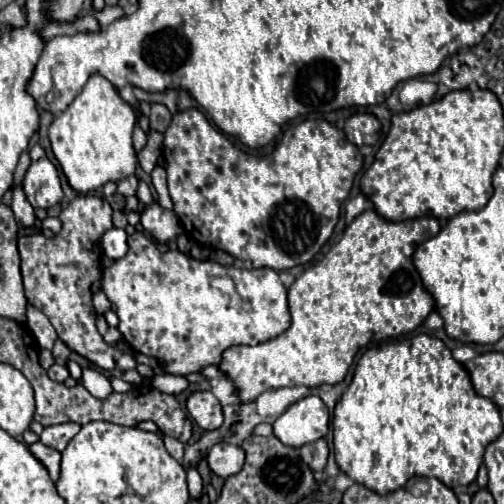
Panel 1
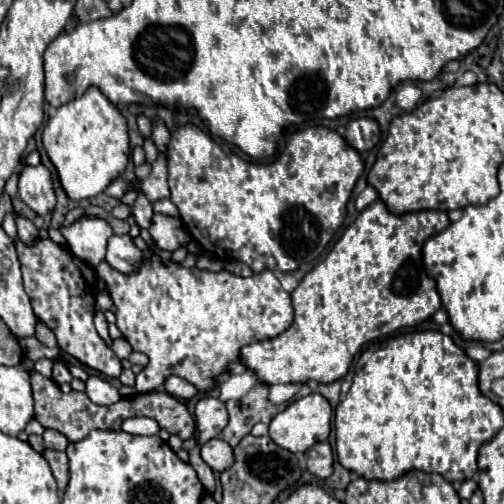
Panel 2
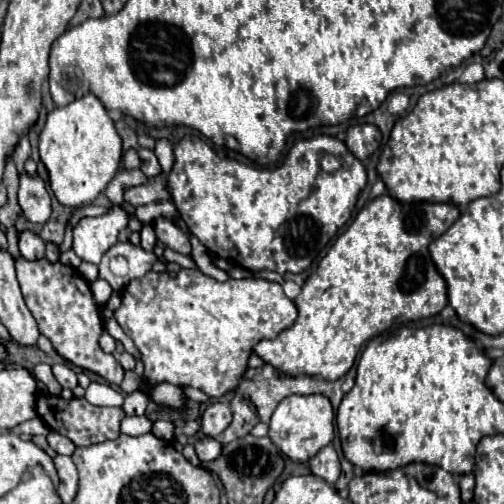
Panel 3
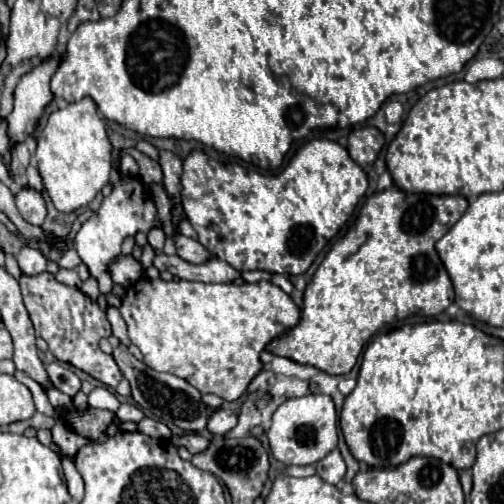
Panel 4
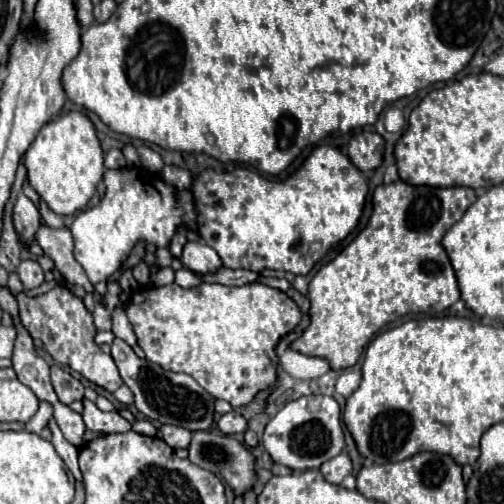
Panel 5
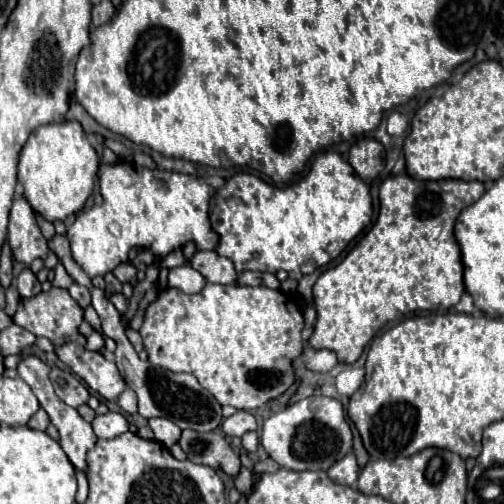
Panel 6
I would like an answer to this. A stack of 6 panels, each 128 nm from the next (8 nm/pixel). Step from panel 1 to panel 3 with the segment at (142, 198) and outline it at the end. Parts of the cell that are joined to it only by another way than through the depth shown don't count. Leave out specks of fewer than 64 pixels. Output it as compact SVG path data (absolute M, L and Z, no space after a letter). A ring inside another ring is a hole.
M144 224L140 236L142 236L142 248L148 250L148 252L152 252L154 250L154 244L156 244L156 232L150 226Z

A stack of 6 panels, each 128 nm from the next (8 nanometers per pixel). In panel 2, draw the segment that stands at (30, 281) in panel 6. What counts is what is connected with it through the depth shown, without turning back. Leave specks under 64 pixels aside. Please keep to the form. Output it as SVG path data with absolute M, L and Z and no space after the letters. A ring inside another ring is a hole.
M16 216L16 226L18 226L18 240L22 240L24 244L36 244L38 228L30 220Z

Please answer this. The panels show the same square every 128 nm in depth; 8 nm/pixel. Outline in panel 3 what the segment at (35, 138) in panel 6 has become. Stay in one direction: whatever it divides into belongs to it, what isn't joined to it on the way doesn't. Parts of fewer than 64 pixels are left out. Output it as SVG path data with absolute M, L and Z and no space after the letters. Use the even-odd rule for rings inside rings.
M86 94L86 96L70 102L68 106L54 108L48 114L46 124L40 132L40 160L44 162L44 166L48 170L50 188L62 206L78 208L78 206L94 202L94 198L100 192L104 192L106 184L114 178L114 174L120 166L120 158L122 158L122 140L116 134L114 122L108 118L106 108L94 94Z

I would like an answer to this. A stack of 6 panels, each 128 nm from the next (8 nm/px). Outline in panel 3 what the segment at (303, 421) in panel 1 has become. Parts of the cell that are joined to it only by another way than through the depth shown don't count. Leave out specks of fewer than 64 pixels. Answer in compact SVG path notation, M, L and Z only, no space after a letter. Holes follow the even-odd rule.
M288 396L284 398L272 414L268 438L278 446L278 450L292 462L308 462L320 448L328 446L334 438L334 410L326 396Z

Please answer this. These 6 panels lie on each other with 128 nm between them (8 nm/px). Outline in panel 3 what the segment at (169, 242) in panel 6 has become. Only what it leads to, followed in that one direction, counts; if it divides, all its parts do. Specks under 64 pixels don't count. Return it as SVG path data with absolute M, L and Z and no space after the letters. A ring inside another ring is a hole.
M114 204L102 216L80 220L74 228L72 250L78 254L80 260L100 264L102 256L118 242L118 232L128 226L130 218L132 214ZM92 282L90 288L92 288L92 294L94 294L94 300L96 300L100 306L108 302L108 298L110 298L110 294L112 294L112 288L110 288L108 282Z

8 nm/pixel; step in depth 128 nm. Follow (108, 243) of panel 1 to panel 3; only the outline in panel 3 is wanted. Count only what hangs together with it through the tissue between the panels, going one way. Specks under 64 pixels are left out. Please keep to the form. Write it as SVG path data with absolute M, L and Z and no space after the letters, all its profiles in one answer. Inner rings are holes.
M118 242L104 254L98 270L102 272L102 280L120 292L130 280L144 276L152 264L152 252L146 252L140 246L132 246L130 242Z

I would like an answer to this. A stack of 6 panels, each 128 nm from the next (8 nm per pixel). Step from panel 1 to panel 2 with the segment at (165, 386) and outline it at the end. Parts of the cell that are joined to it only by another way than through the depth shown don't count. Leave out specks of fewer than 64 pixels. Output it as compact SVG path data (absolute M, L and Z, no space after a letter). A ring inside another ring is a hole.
M170 376L164 386L166 386L166 392L168 394L178 396L178 398L184 398L184 400L190 400L190 398L194 398L198 394L198 390L188 380L184 380L180 376Z

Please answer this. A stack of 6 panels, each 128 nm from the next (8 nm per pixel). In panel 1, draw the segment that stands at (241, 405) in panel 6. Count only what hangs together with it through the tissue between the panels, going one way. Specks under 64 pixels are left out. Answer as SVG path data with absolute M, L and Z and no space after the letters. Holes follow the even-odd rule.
M142 232L128 236L128 246L130 248L124 258L102 270L102 290L116 308L120 318L118 330L126 344L140 354L154 356L166 374L188 376L204 370L206 366L218 366L226 348L266 342L282 334L292 322L286 288L272 268L240 270L234 266L220 266L216 262L198 262L178 250L158 252L154 242L150 242Z

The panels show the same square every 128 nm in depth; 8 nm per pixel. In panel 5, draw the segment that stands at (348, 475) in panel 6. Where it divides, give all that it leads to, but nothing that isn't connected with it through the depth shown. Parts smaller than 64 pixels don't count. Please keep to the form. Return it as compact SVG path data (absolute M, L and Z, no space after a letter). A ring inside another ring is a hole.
M342 452L342 454L338 454L336 458L324 462L324 464L320 466L320 472L324 474L324 478L326 478L328 482L340 484L340 482L352 472L352 460L350 460L348 452Z

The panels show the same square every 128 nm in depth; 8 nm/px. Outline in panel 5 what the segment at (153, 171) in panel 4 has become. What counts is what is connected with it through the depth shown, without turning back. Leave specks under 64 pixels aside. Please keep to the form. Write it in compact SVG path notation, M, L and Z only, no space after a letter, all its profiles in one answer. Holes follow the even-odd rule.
M111 149L104 156L104 164L107 169L125 167L125 158L121 149Z

